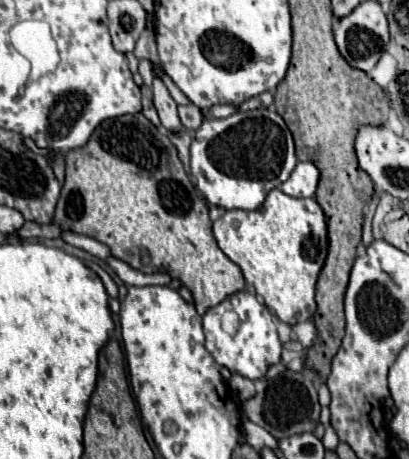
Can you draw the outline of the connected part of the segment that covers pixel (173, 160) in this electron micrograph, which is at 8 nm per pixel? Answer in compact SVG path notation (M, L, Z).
M142 113L122 115L114 119L102 121L90 141L84 147L72 149L66 155L66 181L62 185L62 195L56 207L52 225L38 225L26 221L16 235L20 239L54 239L60 231L74 231L82 235L90 235L102 243L106 243L114 257L128 263L132 269L142 273L166 271L174 279L180 279L184 287L188 287L194 295L196 311L203 316L206 309L218 305L228 295L246 289L244 275L236 263L232 263L222 249L218 247L212 235L212 221L208 215L208 205L202 201L202 195L192 185L188 173L182 167L176 147L170 139L154 127Z

